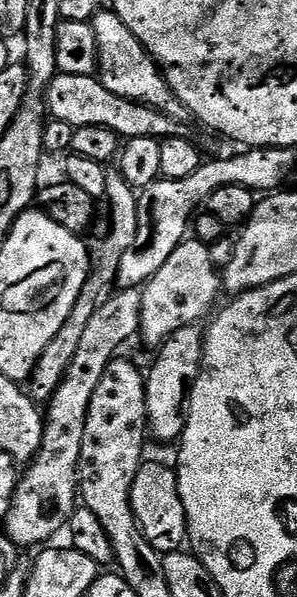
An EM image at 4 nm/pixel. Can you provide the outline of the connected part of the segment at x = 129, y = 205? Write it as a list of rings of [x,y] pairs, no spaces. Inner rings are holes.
[[[108,168],[106,175],[106,193],[104,199],[112,210],[112,220],[108,223],[108,232],[100,243],[100,248],[93,250],[90,255],[90,270],[86,277],[86,285],[82,285],[82,293],[78,293],[78,301],[74,301],[74,309],[70,309],[70,317],[66,317],[66,325],[58,329],[54,335],[54,341],[46,345],[42,357],[36,362],[32,370],[30,380],[30,394],[37,404],[44,405],[51,400],[55,391],[63,383],[66,377],[67,367],[77,352],[78,344],[81,342],[82,333],[89,324],[90,317],[94,316],[95,310],[100,303],[104,303],[113,295],[116,282],[116,274],[120,268],[122,257],[137,246],[140,237],[140,200],[137,188],[131,187],[129,183],[122,181],[123,175],[119,168]]]

